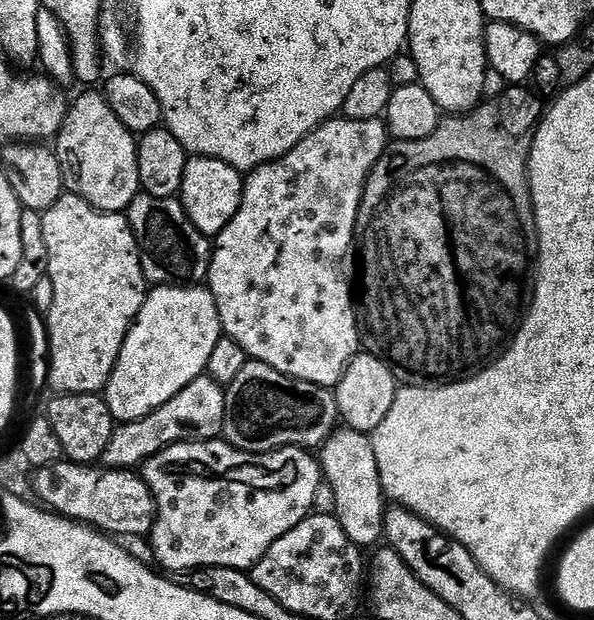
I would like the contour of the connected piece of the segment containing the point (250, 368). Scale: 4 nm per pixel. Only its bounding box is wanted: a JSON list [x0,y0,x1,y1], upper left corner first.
[224,360,340,454]

